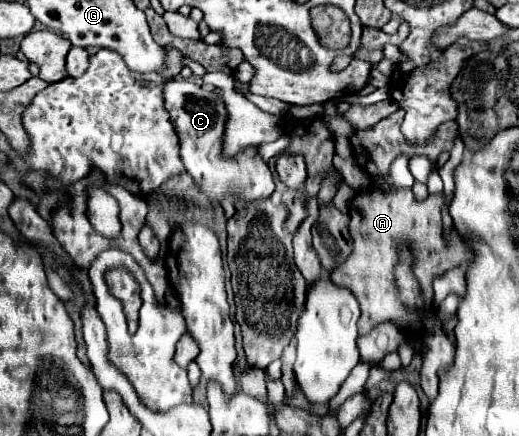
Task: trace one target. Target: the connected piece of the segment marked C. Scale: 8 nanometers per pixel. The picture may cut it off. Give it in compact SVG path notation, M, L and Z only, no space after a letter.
M177 78L163 86L163 100L181 142L181 160L185 164L185 170L195 178L201 192L211 202L221 202L227 194L239 196L245 202L271 196L271 192L275 190L273 176L267 164L257 156L257 148L251 146L231 160L221 158L223 126L227 120L227 110L221 96L217 96L215 92L207 92L189 80Z

